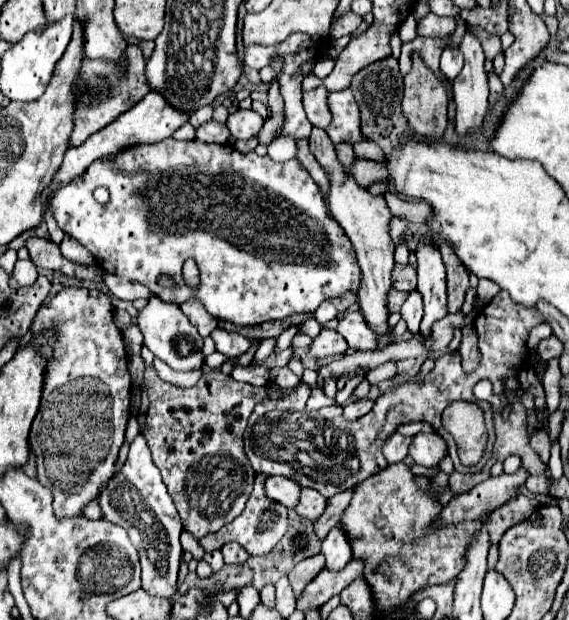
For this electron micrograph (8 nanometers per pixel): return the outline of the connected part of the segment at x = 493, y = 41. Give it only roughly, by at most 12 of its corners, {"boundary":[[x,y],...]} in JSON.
{"boundary":[[467,25],[483,45],[485,57],[501,51],[497,35],[487,33],[477,25]]}

